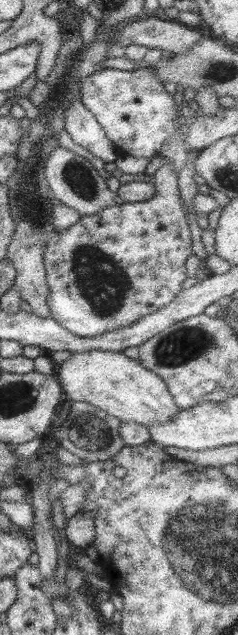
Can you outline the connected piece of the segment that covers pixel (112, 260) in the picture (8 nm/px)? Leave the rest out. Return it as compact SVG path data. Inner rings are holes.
M164 158L162 166L154 173L156 193L152 199L146 200L144 205L137 206L135 203L124 202L117 205L105 207L98 214L84 216L83 219L78 220L70 227L62 231L52 233L49 239L49 245L44 252L44 264L46 271L46 282L49 290L47 298L48 307L50 309L50 318L54 319L61 327L67 331L74 333L79 337L97 337L110 331L117 331L123 329L132 323L137 323L138 319L147 317L154 311L159 311L162 307L171 303L177 294L182 290L182 284L187 279L186 260L192 252L192 235L190 235L190 227L188 227L188 215L182 207L182 201L179 195L179 185L177 179L177 172L174 172L173 166L175 163Z

